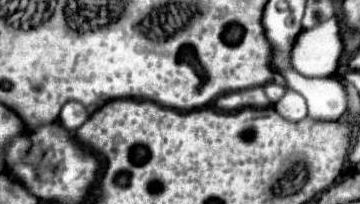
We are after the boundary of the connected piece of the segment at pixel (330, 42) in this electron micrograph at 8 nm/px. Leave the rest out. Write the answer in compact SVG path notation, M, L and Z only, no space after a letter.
M338 18L320 22L310 30L302 30L292 48L294 70L306 78L334 76L344 44Z

